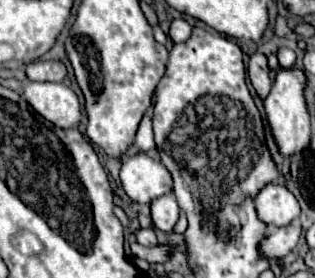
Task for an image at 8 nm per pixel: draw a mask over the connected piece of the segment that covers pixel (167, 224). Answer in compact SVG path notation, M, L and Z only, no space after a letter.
M172 193L162 195L158 199L152 201L152 223L156 229L168 233L174 229L174 225L178 223L178 215L180 215L180 207L176 203L176 197Z

